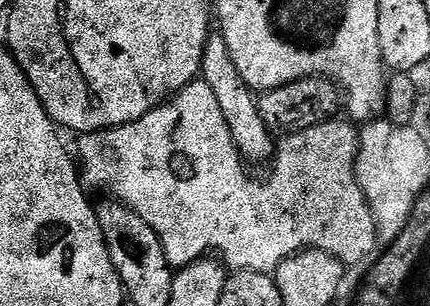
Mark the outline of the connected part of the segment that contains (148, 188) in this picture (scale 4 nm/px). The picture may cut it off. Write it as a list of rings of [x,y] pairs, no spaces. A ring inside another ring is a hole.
[[[195,78],[191,84],[184,86],[175,96],[170,97],[168,102],[159,104],[157,108],[144,114],[144,118],[140,118],[136,122],[125,124],[119,128],[108,128],[105,132],[87,132],[79,135],[77,137],[79,157],[77,156],[77,159],[80,161],[80,179],[87,189],[95,188],[96,191],[102,192],[98,194],[103,197],[117,200],[119,204],[130,208],[139,219],[143,220],[160,238],[160,246],[164,246],[166,261],[174,270],[187,268],[192,262],[213,254],[227,269],[234,272],[274,274],[282,262],[307,249],[324,251],[328,255],[334,256],[343,266],[349,266],[349,264],[360,263],[365,256],[373,257],[375,255],[374,248],[376,249],[379,243],[370,208],[366,204],[354,172],[359,146],[355,125],[350,122],[338,123],[317,124],[308,130],[285,137],[273,153],[272,165],[274,164],[274,169],[271,170],[270,177],[267,180],[257,180],[256,177],[246,173],[247,165],[232,142],[232,136],[224,122],[224,114],[220,114],[220,106],[216,103],[216,96],[212,94],[212,90],[208,90],[208,86],[201,78]]]

